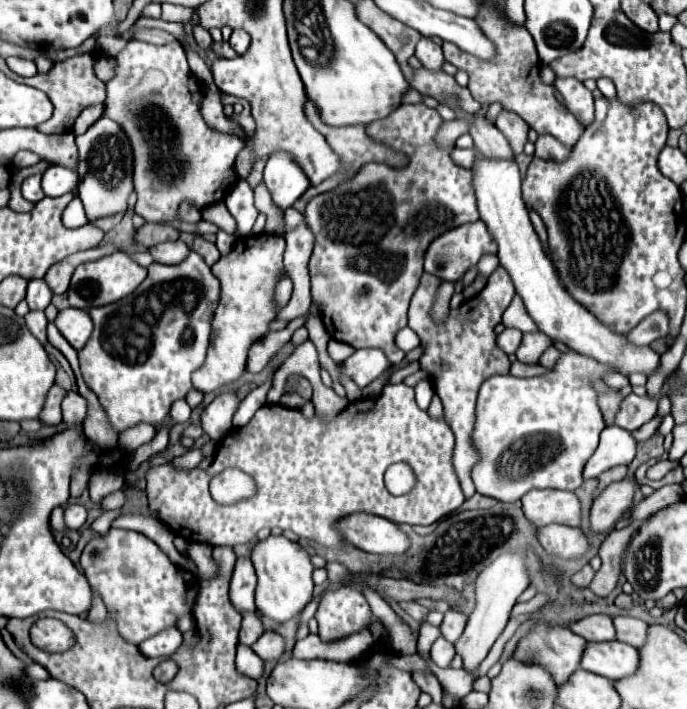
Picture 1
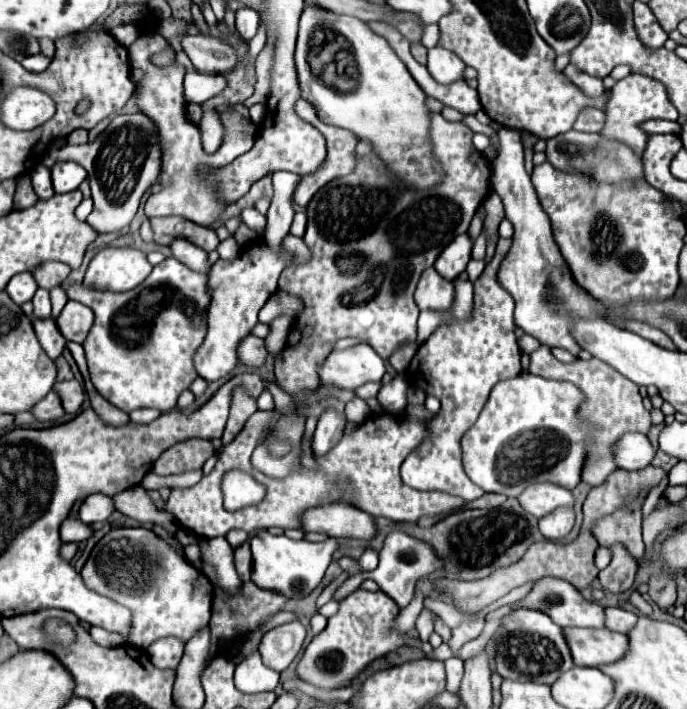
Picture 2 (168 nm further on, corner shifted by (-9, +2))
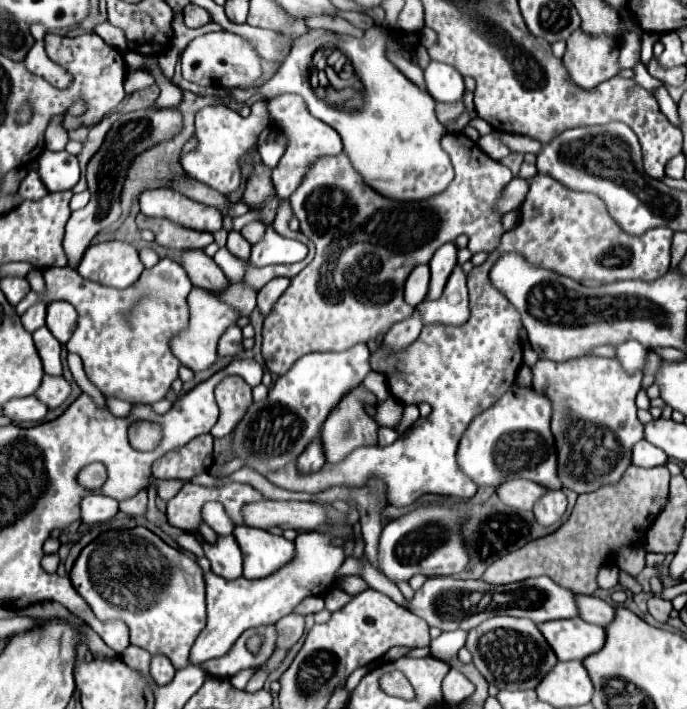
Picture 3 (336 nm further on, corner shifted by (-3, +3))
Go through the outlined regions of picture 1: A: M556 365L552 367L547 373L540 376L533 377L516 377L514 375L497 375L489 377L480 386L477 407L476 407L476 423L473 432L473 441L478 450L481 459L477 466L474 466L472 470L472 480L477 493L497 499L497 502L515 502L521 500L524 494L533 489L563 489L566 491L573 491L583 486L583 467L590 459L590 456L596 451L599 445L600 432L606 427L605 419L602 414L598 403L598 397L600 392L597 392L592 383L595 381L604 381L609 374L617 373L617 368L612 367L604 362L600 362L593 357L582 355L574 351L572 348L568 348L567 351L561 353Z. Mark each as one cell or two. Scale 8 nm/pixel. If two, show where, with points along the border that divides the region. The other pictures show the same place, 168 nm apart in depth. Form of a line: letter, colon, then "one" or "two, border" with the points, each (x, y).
A: one

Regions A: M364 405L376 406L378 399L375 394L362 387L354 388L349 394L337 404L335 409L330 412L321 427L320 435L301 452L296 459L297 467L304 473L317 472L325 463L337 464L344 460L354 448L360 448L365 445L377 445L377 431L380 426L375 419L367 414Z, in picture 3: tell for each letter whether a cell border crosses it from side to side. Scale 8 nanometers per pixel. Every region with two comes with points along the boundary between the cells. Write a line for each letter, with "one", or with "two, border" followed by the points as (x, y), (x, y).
A: two, border (320, 435), (322, 449), (326, 462)

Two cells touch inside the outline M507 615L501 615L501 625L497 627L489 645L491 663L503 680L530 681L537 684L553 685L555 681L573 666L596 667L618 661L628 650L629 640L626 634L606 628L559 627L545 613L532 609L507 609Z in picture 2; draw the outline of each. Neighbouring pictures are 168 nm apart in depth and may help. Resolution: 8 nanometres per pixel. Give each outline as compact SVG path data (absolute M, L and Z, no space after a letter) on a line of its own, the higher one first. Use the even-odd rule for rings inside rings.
M524 608L507 609L506 612L507 615L501 615L501 625L497 627L488 647L492 667L503 680L530 681L551 686L561 674L573 668L562 627L548 615Z
M562 628L574 666L596 667L618 661L628 650L626 634L606 628Z

